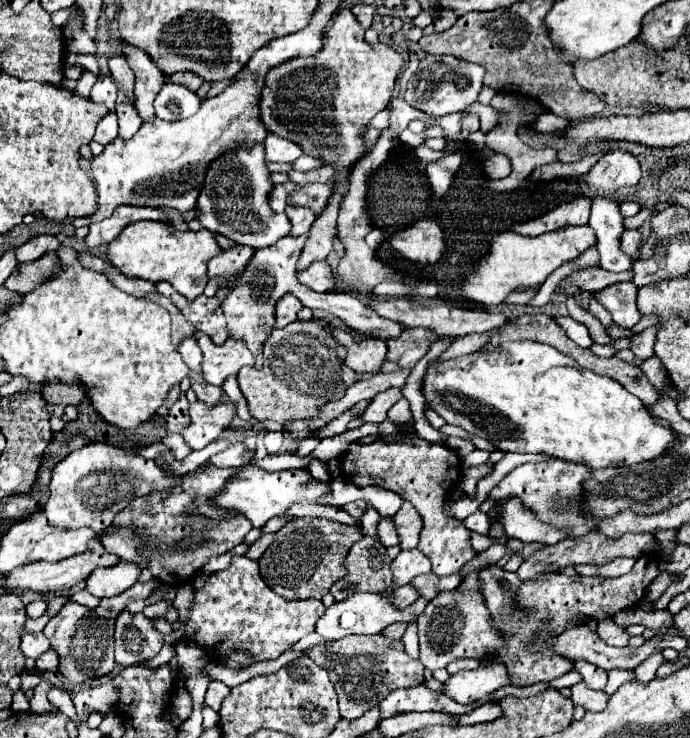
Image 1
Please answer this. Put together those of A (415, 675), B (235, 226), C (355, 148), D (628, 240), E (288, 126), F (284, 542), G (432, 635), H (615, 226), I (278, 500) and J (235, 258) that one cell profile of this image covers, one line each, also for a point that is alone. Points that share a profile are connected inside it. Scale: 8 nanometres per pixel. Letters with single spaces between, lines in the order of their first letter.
A
B
C E
D
F
G
H
I
J

